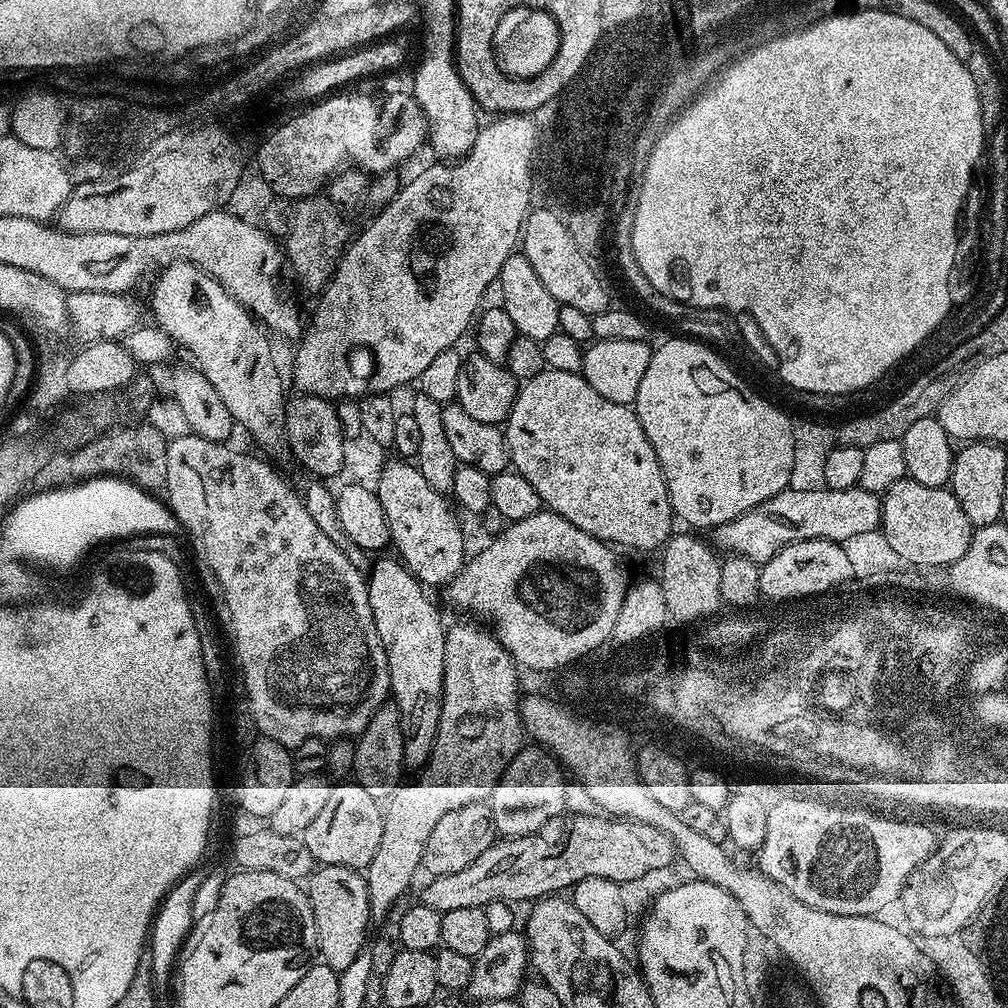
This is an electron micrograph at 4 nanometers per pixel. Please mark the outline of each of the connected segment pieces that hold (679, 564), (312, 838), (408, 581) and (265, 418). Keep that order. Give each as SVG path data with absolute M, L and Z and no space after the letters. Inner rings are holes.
M673 535L662 549L664 561L660 564L659 582L666 598L669 617L692 624L704 620L722 607L722 582L720 581L720 560L713 545L707 539L699 540L699 535Z
M340 782L333 787L330 802L306 826L302 837L306 850L316 860L317 865L346 866L357 870L367 869L368 863L378 854L378 842L382 842L384 812L381 801L355 782Z
M399 559L380 560L371 565L370 575L366 580L370 610L378 626L378 638L386 650L386 662L390 674L391 699L400 712L400 725L404 735L404 763L409 769L423 769L428 763L432 747L436 741L436 731L440 721L440 703L444 693L444 633L446 624L440 621L440 612L436 604L427 596L425 585L421 584Z
M174 262L155 280L156 285L152 288L155 327L162 329L173 345L180 347L181 344L193 356L195 366L210 380L233 421L256 439L261 448L259 451L273 461L287 461L290 453L284 413L284 380L272 357L272 344L267 340L265 329L213 276L190 262Z

